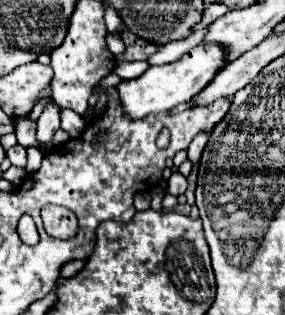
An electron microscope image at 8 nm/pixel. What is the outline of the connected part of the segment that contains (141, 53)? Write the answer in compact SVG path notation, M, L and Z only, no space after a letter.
M125 25L121 29L121 39L125 41L125 47L127 49L125 49L123 55L117 57L119 63L123 63L123 61L147 61L149 55L153 55L159 49L155 43L145 41L145 39L137 37L135 33L131 33Z

